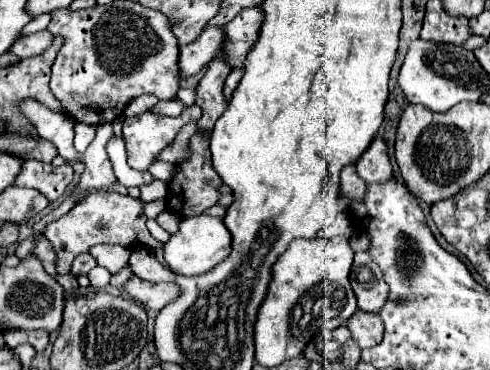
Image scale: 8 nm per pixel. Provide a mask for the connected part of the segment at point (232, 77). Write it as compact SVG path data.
M237 68L237 70L233 70L233 72L227 76L227 80L225 80L225 88L223 88L225 102L229 102L231 94L233 94L233 90L239 86L239 80L241 80L241 78L243 78L243 68Z

